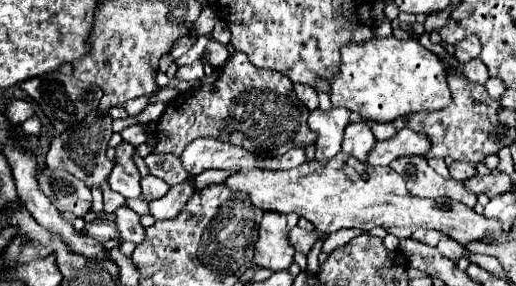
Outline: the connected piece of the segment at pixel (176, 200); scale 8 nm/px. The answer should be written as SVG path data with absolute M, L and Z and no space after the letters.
M190 183L170 187L170 191L164 197L150 203L150 215L156 221L176 219L180 215L180 211L184 209L186 201L192 197L192 193L194 193L194 187Z

